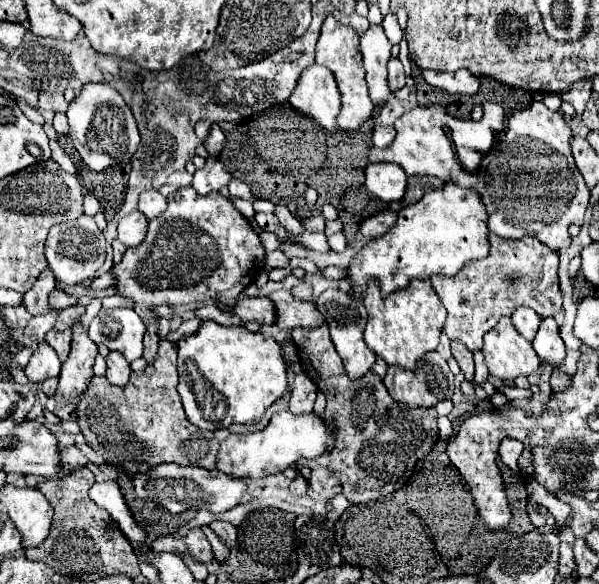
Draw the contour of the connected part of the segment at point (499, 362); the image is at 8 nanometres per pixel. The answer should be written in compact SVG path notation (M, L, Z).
M502 317L496 327L484 335L482 355L490 375L502 381L514 381L520 375L528 377L540 367L532 343L514 329L510 317Z

